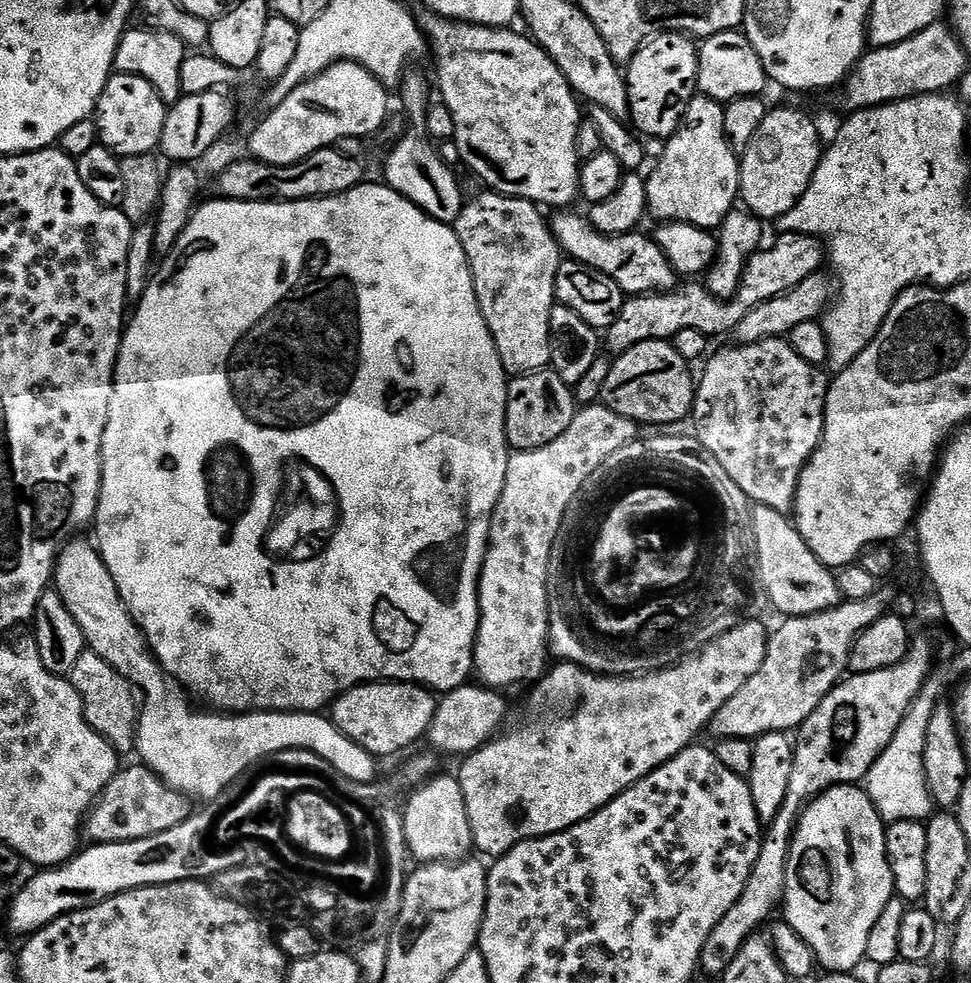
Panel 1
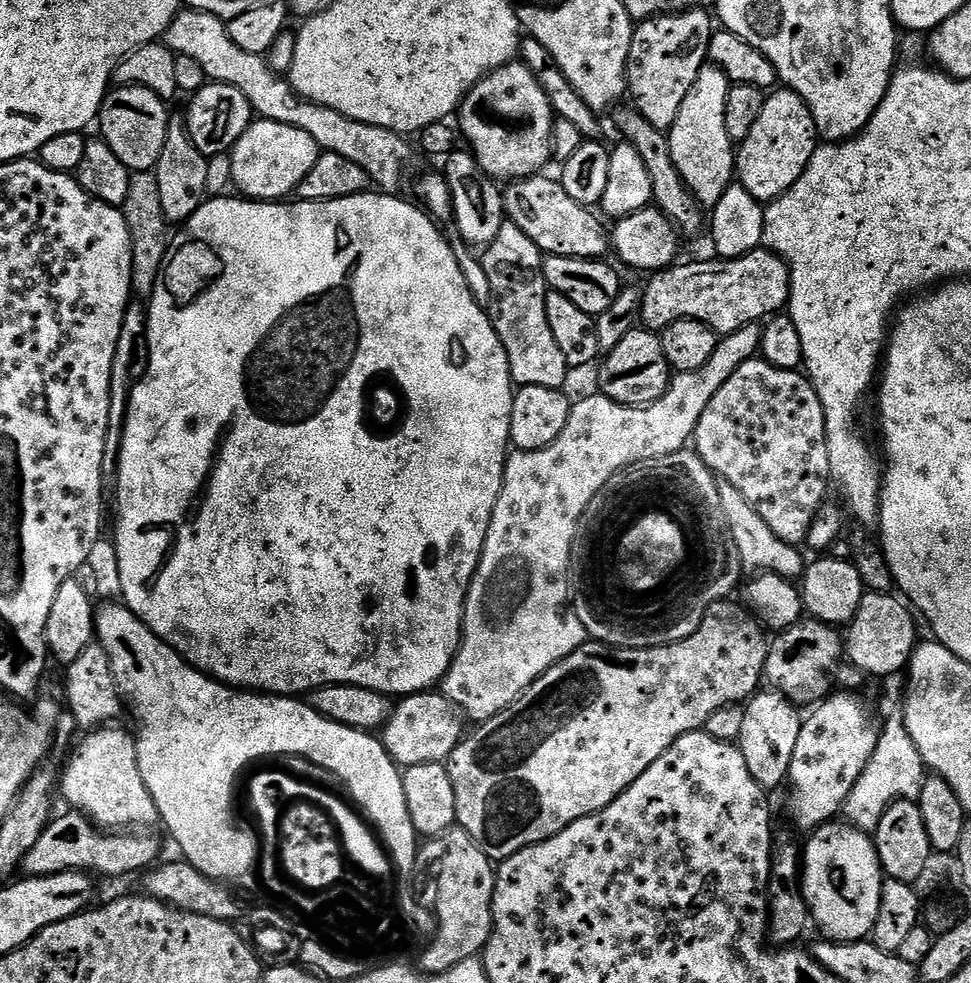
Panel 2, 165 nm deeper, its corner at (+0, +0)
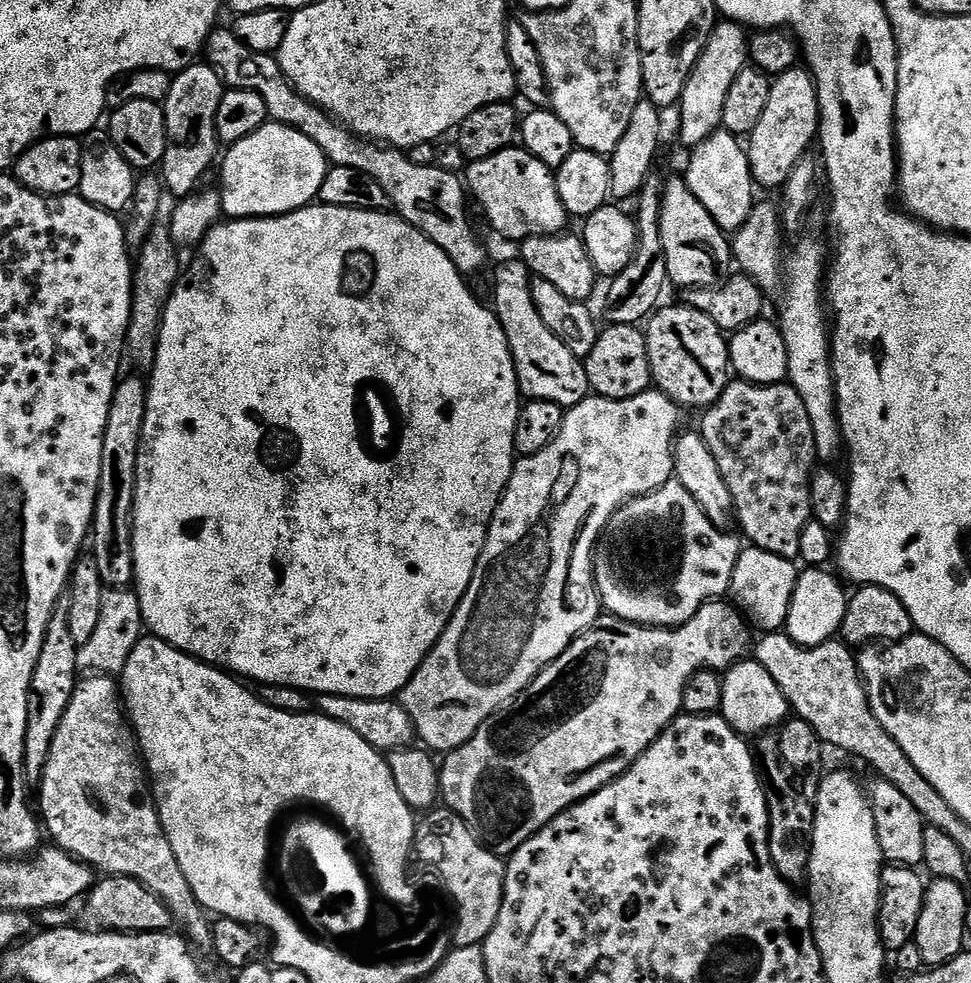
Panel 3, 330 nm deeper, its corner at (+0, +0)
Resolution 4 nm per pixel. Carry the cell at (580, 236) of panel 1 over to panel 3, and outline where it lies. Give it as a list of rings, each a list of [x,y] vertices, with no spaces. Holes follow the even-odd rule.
[[[509,146],[489,157],[476,160],[467,165],[466,188],[474,199],[480,203],[486,219],[500,236],[519,242],[528,236],[554,236],[565,231],[564,223],[570,220],[562,206],[562,198],[558,198],[558,186],[553,169],[548,168],[538,158],[534,158],[522,146]]]

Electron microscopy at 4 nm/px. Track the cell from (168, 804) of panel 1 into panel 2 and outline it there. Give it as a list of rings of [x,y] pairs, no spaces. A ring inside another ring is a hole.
[[[75,810],[59,816],[48,821],[42,838],[38,838],[30,854],[26,854],[22,868],[28,876],[53,876],[63,872],[83,872],[97,877],[128,876],[131,872],[151,869],[160,860],[160,840],[148,836],[152,834],[113,834],[97,828],[87,816]]]

